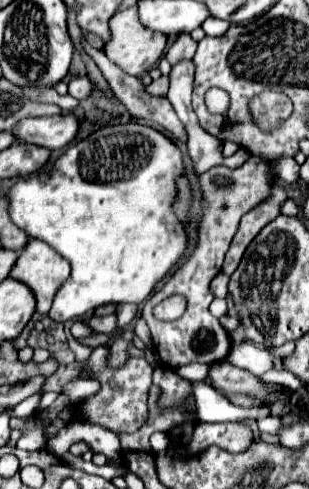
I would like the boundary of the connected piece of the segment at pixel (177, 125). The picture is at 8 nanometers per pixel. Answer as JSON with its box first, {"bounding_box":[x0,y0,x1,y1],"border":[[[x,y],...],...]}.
{"bounding_box":[81,38,187,142],"border":[[[83,38],[83,44],[81,44],[81,46],[83,46],[83,50],[85,50],[93,60],[95,60],[95,64],[99,66],[99,70],[101,70],[103,76],[107,78],[111,90],[115,92],[115,96],[121,100],[121,104],[127,108],[127,112],[129,112],[133,118],[139,118],[139,120],[145,120],[145,122],[153,122],[153,124],[161,126],[163,130],[167,130],[173,138],[177,138],[177,140],[181,140],[181,142],[187,142],[185,126],[181,126],[181,120],[177,118],[177,114],[175,114],[173,106],[167,102],[167,98],[159,98],[159,96],[155,98],[155,96],[147,94],[147,92],[145,92],[145,86],[141,84],[139,78],[133,78],[133,76],[125,74],[121,68],[117,68],[113,62],[109,62],[107,56],[105,56],[103,52],[95,50],[95,48],[85,40],[85,38]]]}

